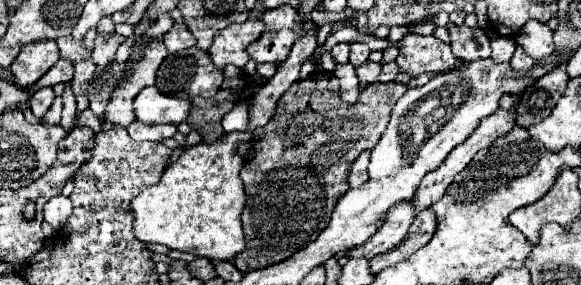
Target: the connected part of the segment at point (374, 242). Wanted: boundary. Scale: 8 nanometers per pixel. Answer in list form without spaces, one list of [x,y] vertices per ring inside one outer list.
[[[414,200],[398,202],[396,206],[392,206],[392,210],[388,210],[388,214],[384,216],[384,222],[378,226],[376,234],[372,238],[368,238],[368,242],[364,242],[362,246],[356,246],[348,252],[350,258],[362,258],[362,256],[374,258],[382,252],[396,248],[408,234],[416,214],[418,212],[414,208]]]

